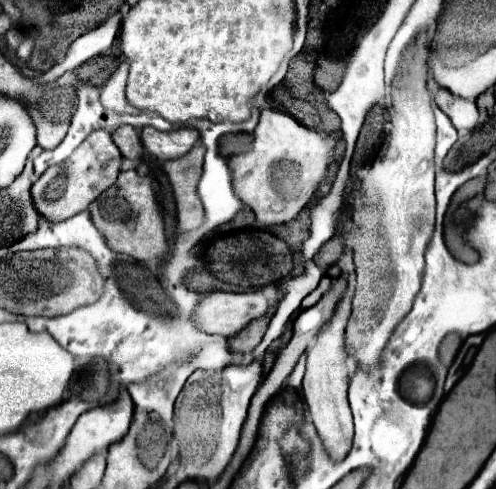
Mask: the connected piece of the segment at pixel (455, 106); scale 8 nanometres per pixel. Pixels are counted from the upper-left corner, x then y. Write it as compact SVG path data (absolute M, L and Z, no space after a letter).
M440 88L436 92L436 104L452 120L454 128L462 134L470 132L478 124L480 112L474 100L452 96L452 92L448 92L446 88Z

